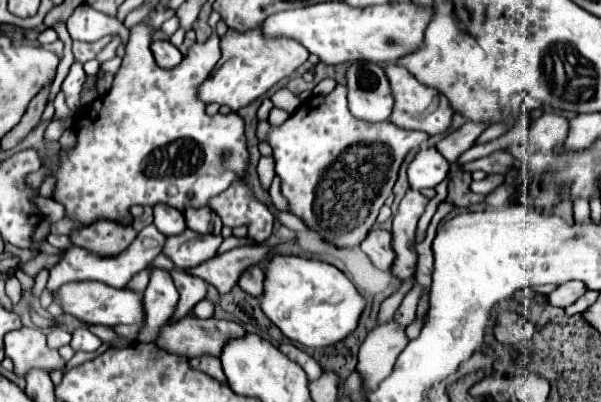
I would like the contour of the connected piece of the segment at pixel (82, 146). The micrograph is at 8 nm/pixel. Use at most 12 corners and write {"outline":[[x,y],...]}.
{"outline":[[135,25],[113,87],[75,113],[53,199],[85,225],[203,207],[247,171],[243,119]]}

